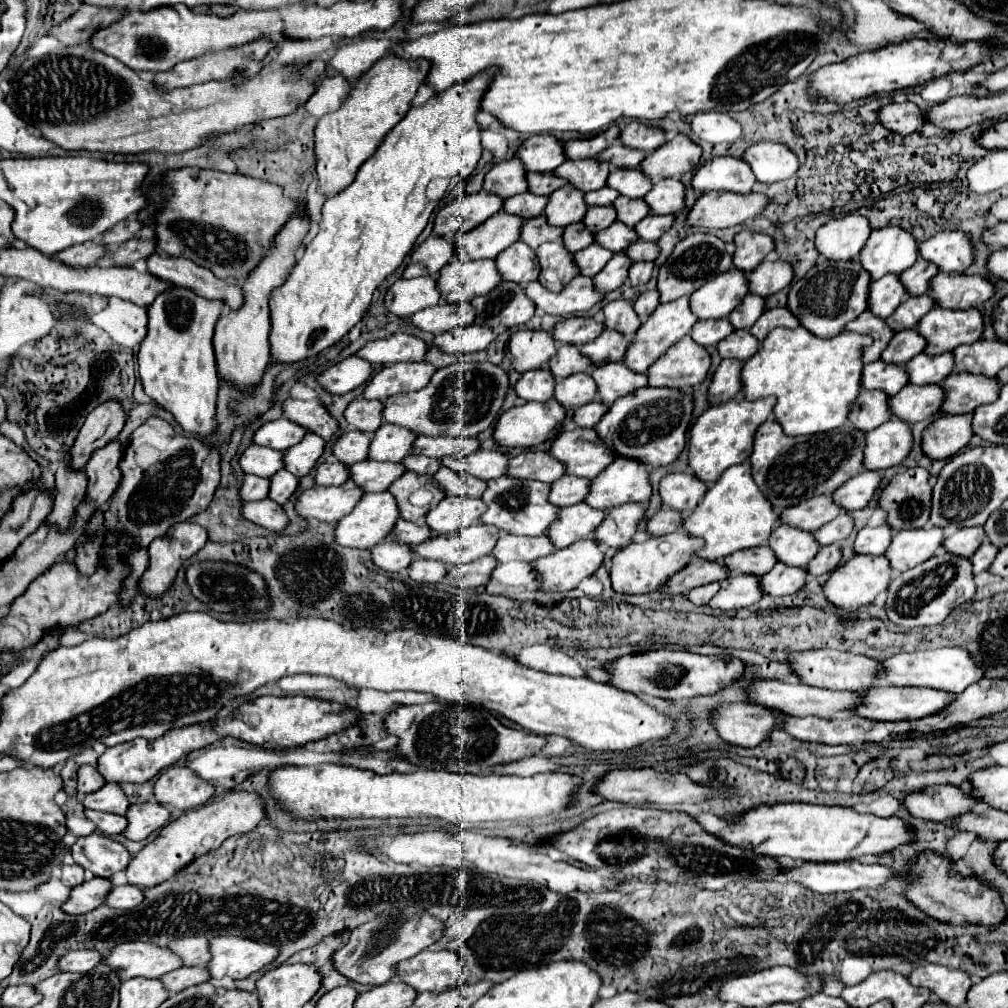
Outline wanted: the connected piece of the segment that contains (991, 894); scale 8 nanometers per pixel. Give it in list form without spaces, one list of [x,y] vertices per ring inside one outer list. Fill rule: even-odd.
[[[922,852],[916,858],[916,864],[912,866],[912,874],[916,874],[918,880],[910,884],[904,896],[928,916],[934,916],[938,920],[946,920],[952,924],[960,924],[964,920],[994,924],[1006,918],[1006,906],[996,890],[982,886],[974,878],[962,878],[958,872],[950,870],[950,866],[952,862],[946,856],[940,856],[934,852]]]

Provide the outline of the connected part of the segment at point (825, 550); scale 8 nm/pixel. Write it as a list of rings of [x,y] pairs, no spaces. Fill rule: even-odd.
[[[822,546],[822,548],[818,550],[816,558],[812,558],[812,560],[808,562],[806,572],[808,572],[808,574],[814,574],[814,576],[818,576],[818,574],[828,574],[828,572],[832,572],[832,570],[838,566],[840,556],[842,556],[842,554],[840,554],[840,548],[838,548],[838,546]]]

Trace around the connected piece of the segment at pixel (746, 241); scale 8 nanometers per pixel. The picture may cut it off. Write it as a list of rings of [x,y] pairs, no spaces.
[[[742,230],[734,236],[736,252],[732,256],[732,262],[738,270],[744,270],[744,274],[752,272],[764,256],[774,250],[774,240],[766,234],[756,234],[750,230]]]

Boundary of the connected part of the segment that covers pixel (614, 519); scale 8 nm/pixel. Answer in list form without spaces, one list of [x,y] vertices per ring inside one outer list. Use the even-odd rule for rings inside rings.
[[[640,504],[616,506],[606,512],[604,520],[594,530],[594,540],[602,546],[620,548],[632,540],[636,526],[642,518],[644,518],[644,508]]]

